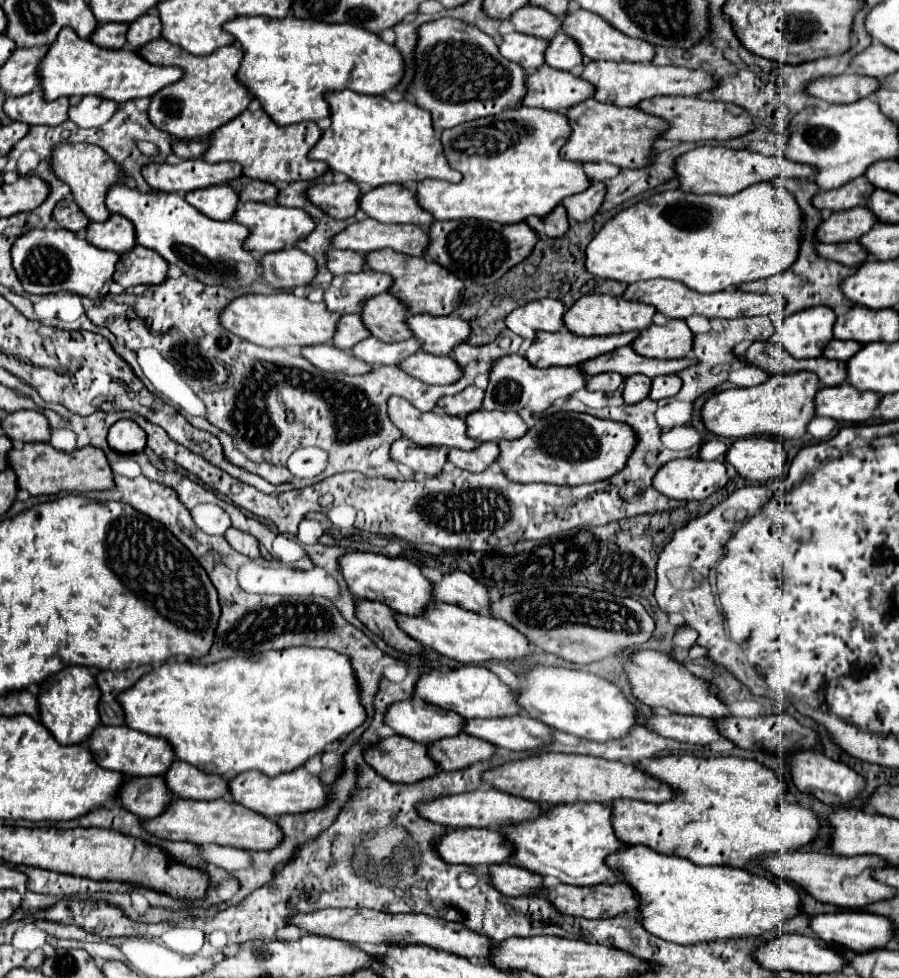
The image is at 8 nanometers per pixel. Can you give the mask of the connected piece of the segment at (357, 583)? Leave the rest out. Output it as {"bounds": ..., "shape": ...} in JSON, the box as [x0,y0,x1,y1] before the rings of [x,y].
{"bounds":[338,551,432,615],"shape":[[[354,551],[354,553],[342,555],[338,563],[350,593],[360,599],[380,601],[404,615],[418,615],[422,607],[426,607],[432,601],[432,591],[430,591],[432,583],[422,575],[420,567],[414,565],[412,561],[406,561],[402,557],[390,559],[374,551]]]}

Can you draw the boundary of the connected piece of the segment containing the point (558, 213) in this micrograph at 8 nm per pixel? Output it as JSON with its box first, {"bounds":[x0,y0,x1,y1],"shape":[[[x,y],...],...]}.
{"bounds":[526,205,568,239],"shape":[[[560,205],[556,207],[556,211],[552,215],[546,215],[546,217],[532,217],[532,219],[526,219],[526,223],[536,231],[536,233],[544,233],[552,239],[556,237],[562,237],[568,233],[568,215],[566,215],[566,209]]]}

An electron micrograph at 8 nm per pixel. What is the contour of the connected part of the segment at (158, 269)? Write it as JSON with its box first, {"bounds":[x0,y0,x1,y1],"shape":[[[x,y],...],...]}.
{"bounds":[116,247,168,289],"shape":[[[134,247],[128,255],[122,255],[120,267],[116,269],[116,283],[124,289],[136,285],[160,285],[168,277],[168,263],[144,247]]]}

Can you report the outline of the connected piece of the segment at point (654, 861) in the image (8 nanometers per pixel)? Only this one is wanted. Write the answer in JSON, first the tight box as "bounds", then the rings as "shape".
{"bounds":[606,845,800,945],"shape":[[[624,845],[620,851],[606,857],[608,867],[620,873],[622,883],[634,889],[638,895],[638,921],[642,927],[666,941],[692,945],[698,941],[734,939],[734,937],[758,937],[766,931],[774,931],[784,917],[798,913],[800,897],[792,885],[780,881],[770,881],[758,875],[750,875],[744,869],[724,867],[724,865],[694,865],[688,859],[676,859],[672,855],[660,855],[648,847]]]}

